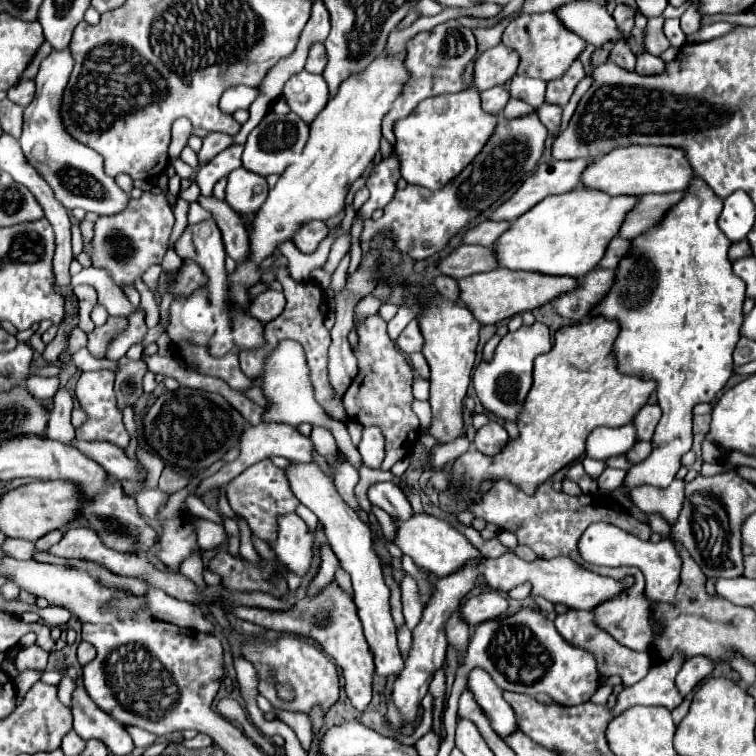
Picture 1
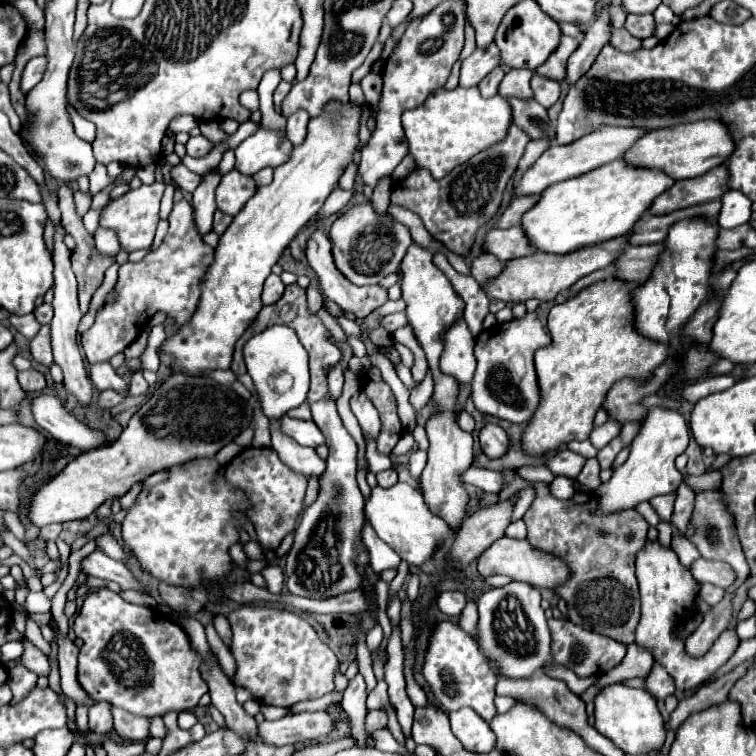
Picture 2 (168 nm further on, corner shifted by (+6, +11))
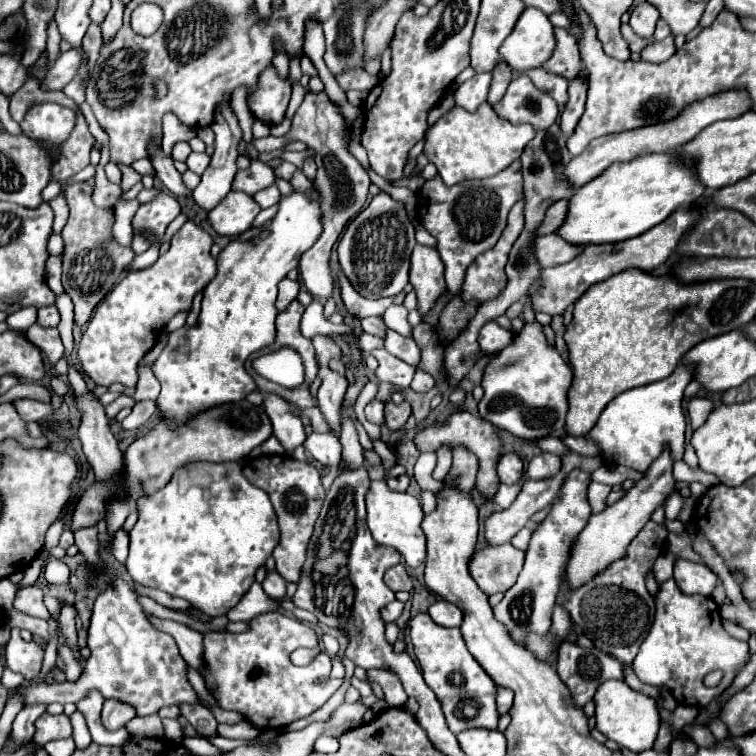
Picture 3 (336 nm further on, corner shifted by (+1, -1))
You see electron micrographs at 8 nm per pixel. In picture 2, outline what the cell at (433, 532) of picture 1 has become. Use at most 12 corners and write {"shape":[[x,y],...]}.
{"shape":[[404,482],[376,486],[370,526],[410,566],[452,530]]}

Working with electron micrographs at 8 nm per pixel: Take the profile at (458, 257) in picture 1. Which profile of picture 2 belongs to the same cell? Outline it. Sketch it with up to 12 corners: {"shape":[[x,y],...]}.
{"shape":[[522,226],[490,230],[484,250],[502,262],[536,252]]}

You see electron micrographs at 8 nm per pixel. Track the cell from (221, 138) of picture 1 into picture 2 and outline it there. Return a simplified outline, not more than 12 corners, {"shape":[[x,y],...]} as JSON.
{"shape":[[204,136],[190,138],[186,152],[194,158],[206,156],[212,142]]}

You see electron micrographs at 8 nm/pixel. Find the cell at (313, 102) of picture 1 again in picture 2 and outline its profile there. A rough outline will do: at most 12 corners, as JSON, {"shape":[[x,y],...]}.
{"shape":[[306,112],[288,116],[286,136],[292,146],[306,138],[310,116]]}

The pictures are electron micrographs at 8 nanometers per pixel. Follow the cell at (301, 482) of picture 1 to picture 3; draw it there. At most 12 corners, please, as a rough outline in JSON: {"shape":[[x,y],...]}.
{"shape":[[265,394],[263,408],[273,436],[293,456],[305,440],[301,418],[275,394]]}

